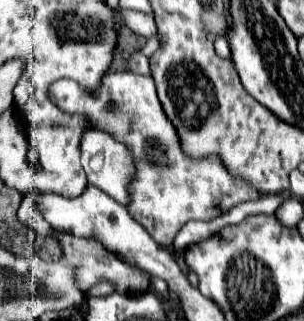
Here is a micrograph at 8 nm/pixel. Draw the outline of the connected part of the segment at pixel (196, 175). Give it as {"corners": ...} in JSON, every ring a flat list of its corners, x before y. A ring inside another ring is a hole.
{"corners":[[131,71,109,73,103,77,101,87,87,95,75,81,57,81,51,87,51,97,55,105,67,113,85,113,95,129,113,133,115,139,123,141,131,153,135,153,137,175,129,185,129,213,147,229,147,233,151,233,151,237,155,237,155,241,159,241,159,245,169,247,177,231,191,219,209,221,237,203,261,197,253,187,235,181,219,157,197,161,181,151,177,131,163,113,151,77,141,77]]}

